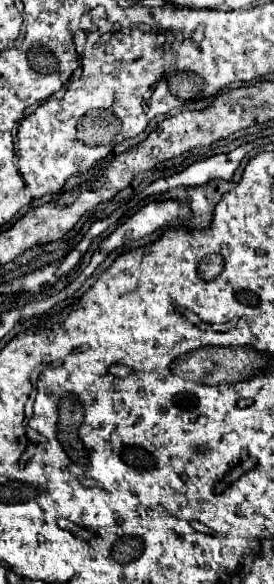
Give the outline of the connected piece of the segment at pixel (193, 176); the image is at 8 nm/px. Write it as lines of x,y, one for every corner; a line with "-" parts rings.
242,145
226,155
214,155
210,159
204,161
196,161
190,167
186,167
182,173
170,177
170,179
161,178
149,186
142,192
135,195
125,206
125,210
130,210
136,206
141,200
152,195
160,195
166,193
170,189
176,187
202,187
214,179
224,179
224,181
232,181
234,171
238,169
240,161
246,157
246,153
252,149
254,145

